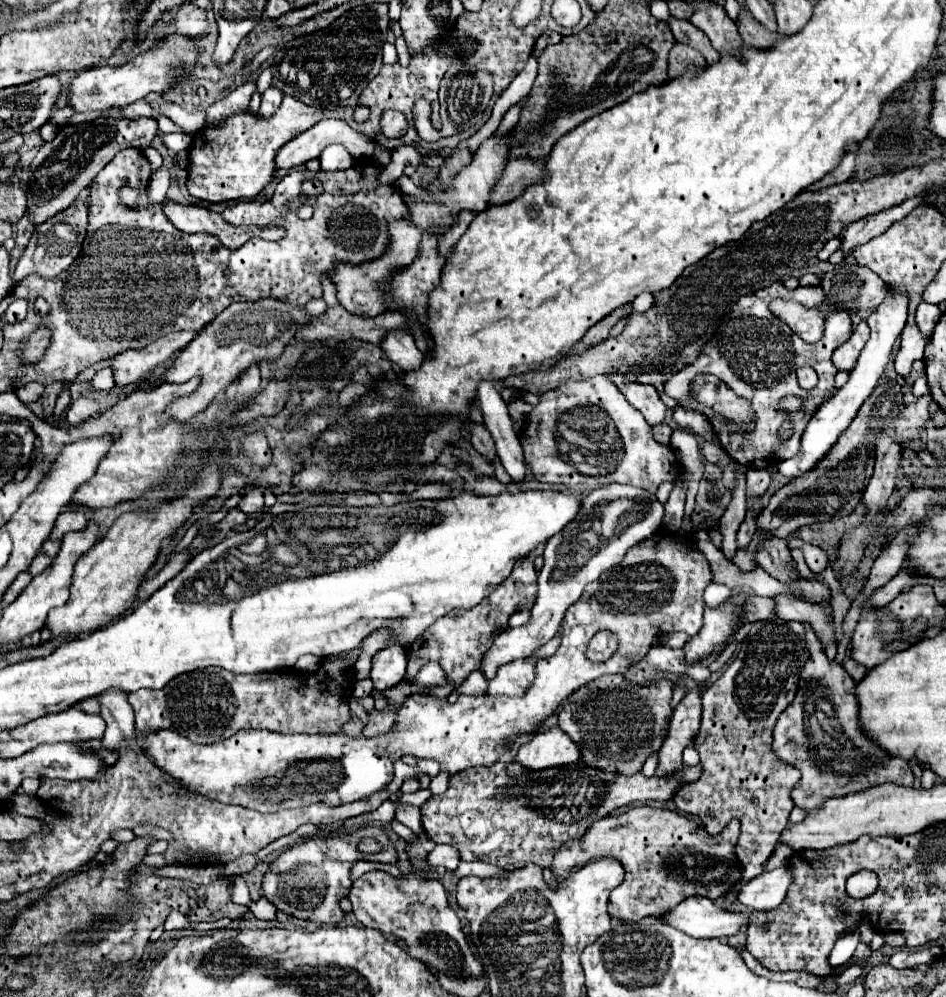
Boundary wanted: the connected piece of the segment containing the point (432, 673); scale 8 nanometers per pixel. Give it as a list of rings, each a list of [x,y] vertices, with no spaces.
[[[428,662],[428,664],[424,664],[424,666],[418,670],[418,674],[416,674],[416,678],[412,680],[412,684],[414,684],[414,686],[426,686],[426,688],[444,686],[444,684],[446,684],[446,674],[444,674],[444,670],[442,670],[436,662]]]

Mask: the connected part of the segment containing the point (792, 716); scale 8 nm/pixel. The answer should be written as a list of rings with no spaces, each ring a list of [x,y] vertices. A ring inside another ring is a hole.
[[[806,624],[810,660],[800,672],[800,686],[794,702],[780,714],[774,730],[774,752],[802,772],[792,800],[804,812],[814,812],[826,800],[864,792],[872,786],[894,782],[912,786],[914,774],[908,762],[892,756],[878,746],[860,726],[860,706],[854,696],[856,682],[836,662],[828,662],[824,648],[812,628]]]

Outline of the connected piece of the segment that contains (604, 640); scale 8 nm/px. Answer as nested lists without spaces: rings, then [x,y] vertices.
[[[598,632],[598,634],[590,640],[588,654],[590,654],[590,660],[594,660],[594,662],[604,662],[606,658],[610,658],[610,654],[614,654],[616,648],[618,648],[618,644],[616,644],[614,634],[610,634],[610,632]]]

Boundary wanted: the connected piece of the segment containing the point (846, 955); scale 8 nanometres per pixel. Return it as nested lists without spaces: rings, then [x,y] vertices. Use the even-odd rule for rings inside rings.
[[[858,930],[840,934],[838,940],[836,940],[836,944],[834,944],[834,948],[832,948],[832,952],[830,952],[830,956],[828,956],[830,965],[840,966],[840,964],[846,964],[852,958],[858,942],[860,942],[860,932]]]

